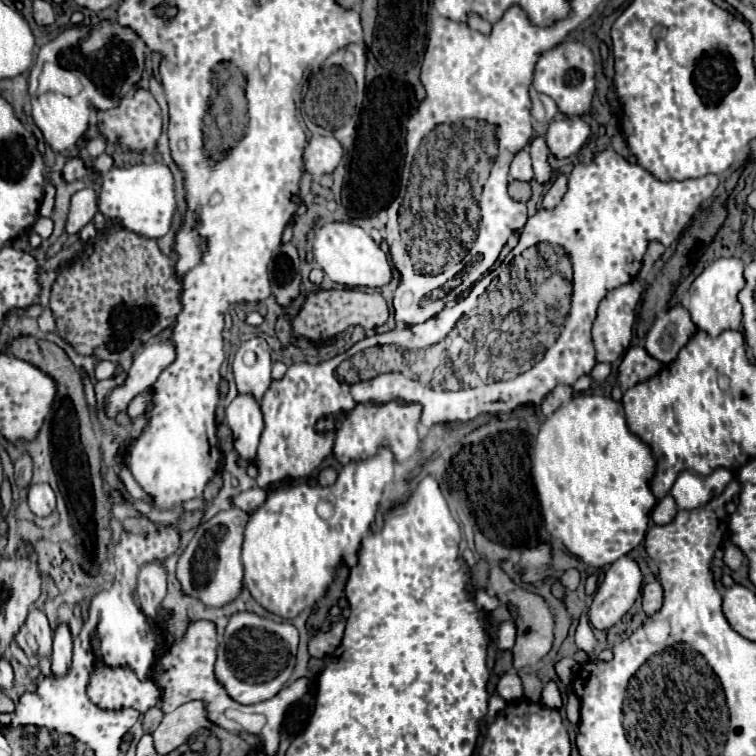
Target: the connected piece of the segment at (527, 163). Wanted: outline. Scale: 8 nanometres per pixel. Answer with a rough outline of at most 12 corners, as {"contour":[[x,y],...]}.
{"contour":[[529,149],[517,153],[509,171],[515,181],[533,181]]}

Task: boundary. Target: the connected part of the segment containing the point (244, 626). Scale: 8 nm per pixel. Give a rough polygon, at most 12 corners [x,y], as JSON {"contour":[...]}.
{"contour":[[235,613],[215,675],[243,705],[275,697],[295,669],[287,621]]}

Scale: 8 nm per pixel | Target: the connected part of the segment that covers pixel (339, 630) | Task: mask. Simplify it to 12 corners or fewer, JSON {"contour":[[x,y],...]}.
{"contour":[[339,621],[327,633],[309,641],[311,657],[333,653],[343,637],[345,622]]}

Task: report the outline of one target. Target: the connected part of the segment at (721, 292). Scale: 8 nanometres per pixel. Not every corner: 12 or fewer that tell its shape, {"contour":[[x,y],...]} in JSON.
{"contour":[[739,257],[713,261],[689,289],[693,323],[739,329],[745,287]]}

